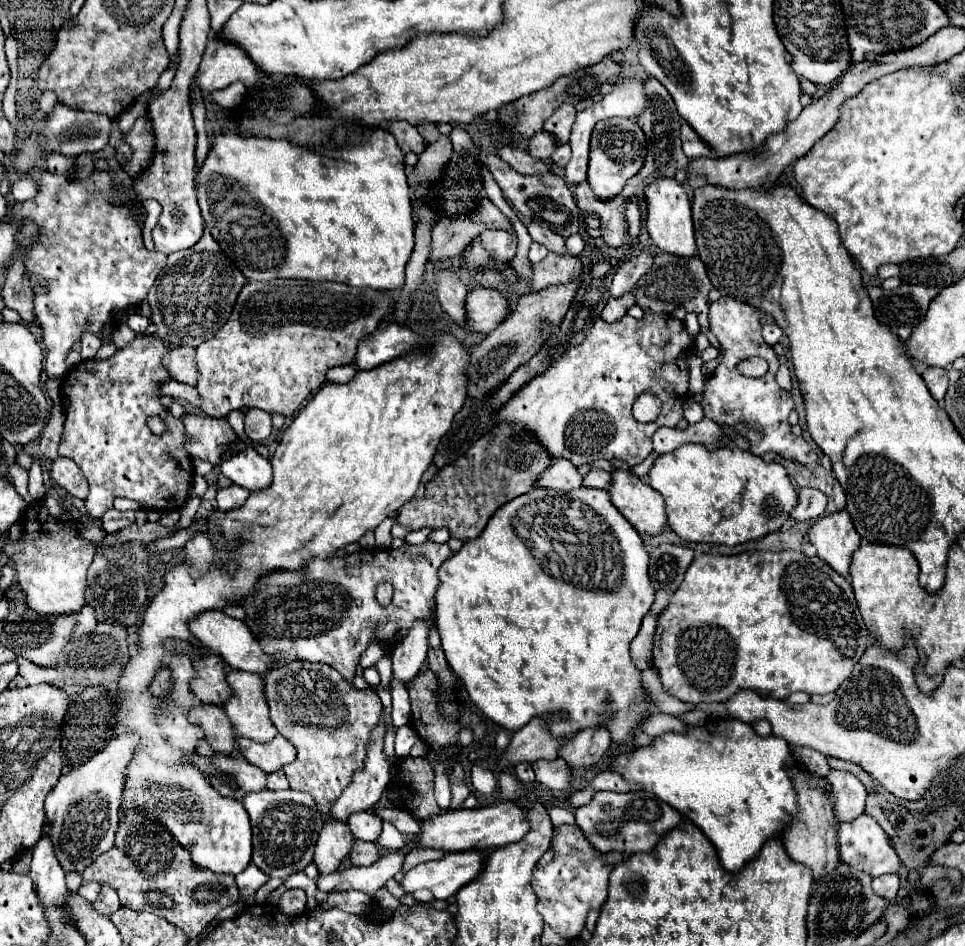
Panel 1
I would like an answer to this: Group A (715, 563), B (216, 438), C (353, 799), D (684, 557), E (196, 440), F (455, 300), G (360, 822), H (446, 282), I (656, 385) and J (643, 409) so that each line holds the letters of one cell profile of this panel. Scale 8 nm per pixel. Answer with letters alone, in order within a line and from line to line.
A
B E
C
D
F H
G
I
J

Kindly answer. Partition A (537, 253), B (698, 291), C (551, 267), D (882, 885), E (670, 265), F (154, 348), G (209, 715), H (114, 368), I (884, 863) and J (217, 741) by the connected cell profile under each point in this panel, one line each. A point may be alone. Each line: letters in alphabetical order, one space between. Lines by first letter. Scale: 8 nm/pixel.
A
B E
C
D
F H
G J
I

